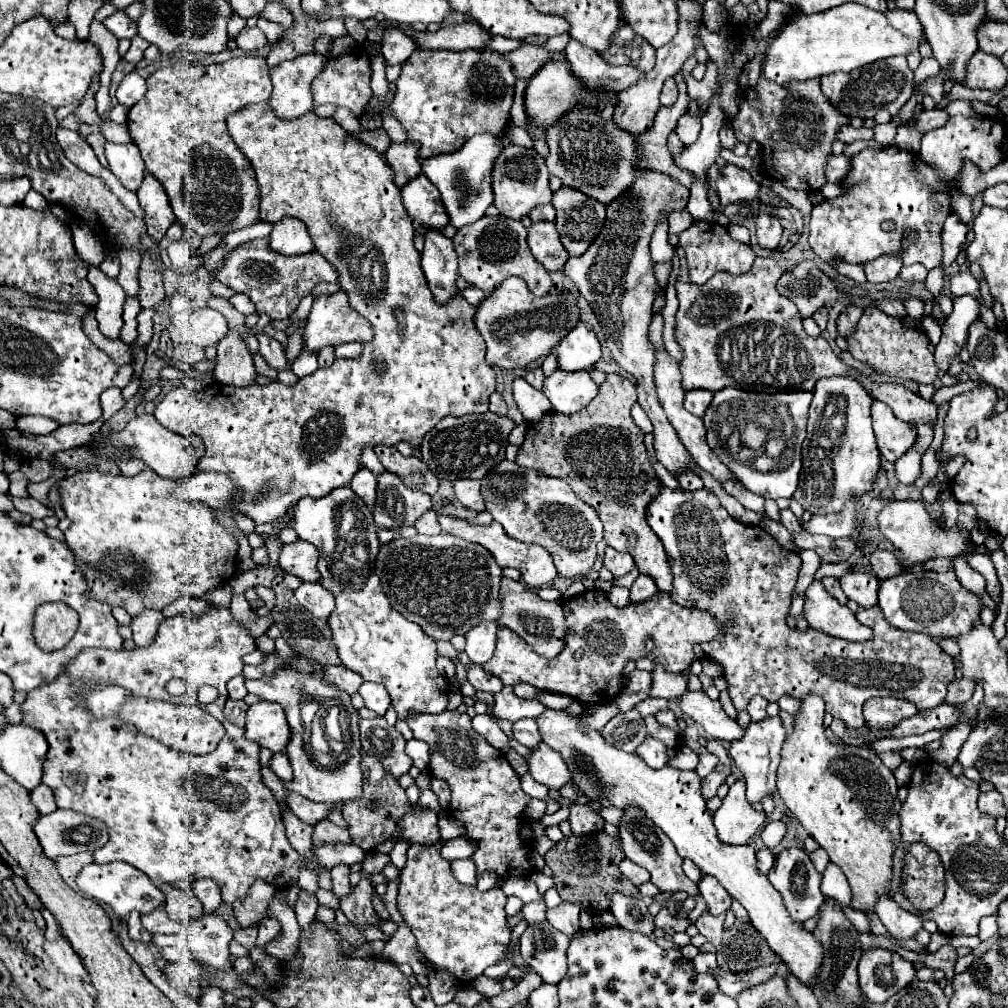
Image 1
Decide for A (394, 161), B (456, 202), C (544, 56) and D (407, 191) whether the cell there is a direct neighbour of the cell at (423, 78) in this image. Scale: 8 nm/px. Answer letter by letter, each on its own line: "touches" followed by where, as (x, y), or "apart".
A: touches (418, 148)
B: touches (463, 143)
C: touches (512, 66)
D: apart

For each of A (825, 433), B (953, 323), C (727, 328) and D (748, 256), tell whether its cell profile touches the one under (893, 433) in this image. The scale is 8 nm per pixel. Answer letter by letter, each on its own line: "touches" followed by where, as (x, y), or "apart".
A: touches (873, 429)
B: apart
C: touches (892, 410)
D: apart

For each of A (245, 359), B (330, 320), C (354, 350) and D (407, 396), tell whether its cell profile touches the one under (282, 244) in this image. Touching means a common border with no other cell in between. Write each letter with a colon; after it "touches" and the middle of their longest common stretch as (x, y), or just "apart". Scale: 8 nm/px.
A: apart
B: apart
C: apart
D: touches (304, 223)

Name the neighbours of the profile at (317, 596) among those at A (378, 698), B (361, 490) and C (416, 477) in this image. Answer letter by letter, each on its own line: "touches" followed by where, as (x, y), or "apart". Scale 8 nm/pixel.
A: apart
B: apart
C: apart

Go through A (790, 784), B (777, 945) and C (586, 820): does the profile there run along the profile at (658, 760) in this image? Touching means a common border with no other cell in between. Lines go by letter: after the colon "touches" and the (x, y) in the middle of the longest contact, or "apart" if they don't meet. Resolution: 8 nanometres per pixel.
A: apart
B: touches (648, 764)
C: apart

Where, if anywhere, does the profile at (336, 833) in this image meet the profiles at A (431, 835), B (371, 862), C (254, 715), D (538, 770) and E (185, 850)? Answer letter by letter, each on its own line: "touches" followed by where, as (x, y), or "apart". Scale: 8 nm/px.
A: apart
B: apart
C: apart
D: apart
E: touches (332, 843)

